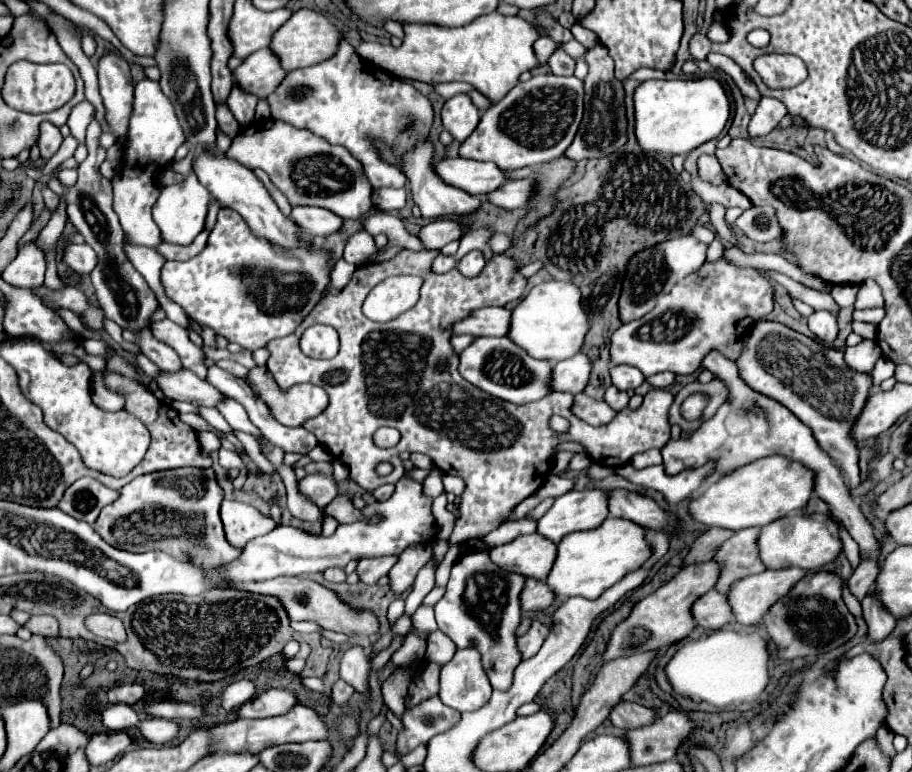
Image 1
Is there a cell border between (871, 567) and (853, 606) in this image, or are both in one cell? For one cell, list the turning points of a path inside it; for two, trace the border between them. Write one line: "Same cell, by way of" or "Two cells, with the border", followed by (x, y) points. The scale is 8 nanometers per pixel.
Two cells, with the border (848, 581), (849, 589), (852, 593), (852, 596), (855, 596), (860, 602)

